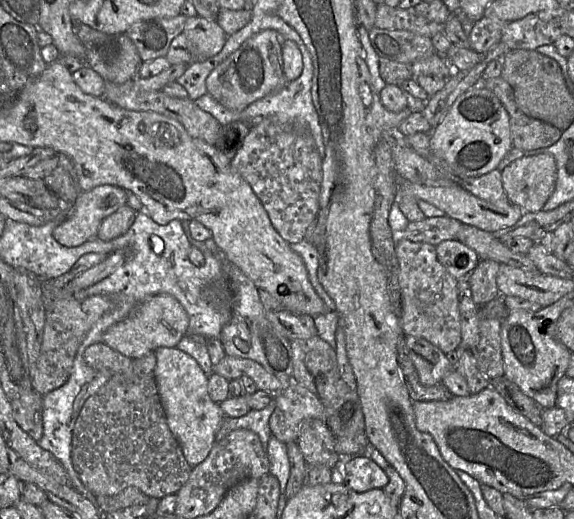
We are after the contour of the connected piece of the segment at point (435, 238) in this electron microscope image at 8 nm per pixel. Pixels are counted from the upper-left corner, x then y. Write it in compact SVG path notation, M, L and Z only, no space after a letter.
M448 216L424 218L422 221L409 222L402 238L412 242L437 246L443 241L457 240L462 223Z

